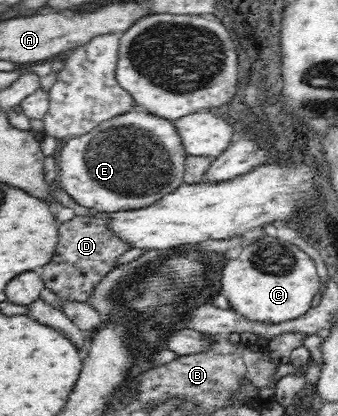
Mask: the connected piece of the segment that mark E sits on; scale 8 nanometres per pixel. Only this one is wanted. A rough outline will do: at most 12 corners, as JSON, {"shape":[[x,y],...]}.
{"shape":[[141,108],[68,138],[64,191],[108,213],[185,183],[173,120]]}

